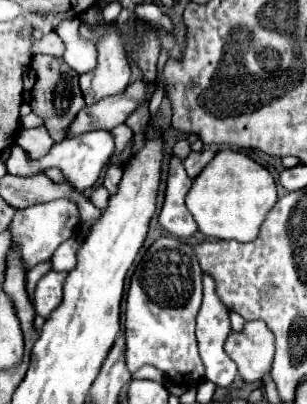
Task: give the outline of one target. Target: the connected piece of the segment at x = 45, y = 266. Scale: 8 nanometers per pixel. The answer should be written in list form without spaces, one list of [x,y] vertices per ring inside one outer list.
[[[51,261],[49,263],[39,263],[39,267],[33,267],[29,273],[27,273],[27,293],[29,297],[33,297],[33,289],[35,289],[35,283],[51,269]]]

